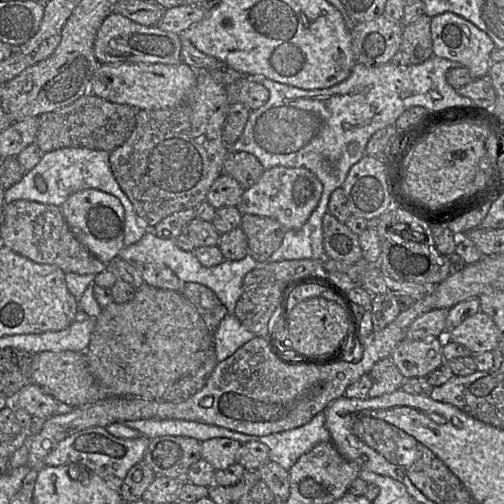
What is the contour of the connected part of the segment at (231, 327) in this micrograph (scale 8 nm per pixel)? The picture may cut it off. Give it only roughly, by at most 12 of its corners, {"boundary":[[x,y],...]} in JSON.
{"boundary":[[227,313],[213,333],[217,361],[255,336]]}

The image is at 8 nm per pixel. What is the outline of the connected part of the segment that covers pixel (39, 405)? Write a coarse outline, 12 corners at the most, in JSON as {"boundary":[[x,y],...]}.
{"boundary":[[35,383],[10,399],[12,407],[48,419],[61,404]]}

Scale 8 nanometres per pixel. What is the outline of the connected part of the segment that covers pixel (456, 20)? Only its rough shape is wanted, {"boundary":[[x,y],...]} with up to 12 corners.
{"boundary":[[452,12],[431,18],[433,55],[488,74],[492,39]]}

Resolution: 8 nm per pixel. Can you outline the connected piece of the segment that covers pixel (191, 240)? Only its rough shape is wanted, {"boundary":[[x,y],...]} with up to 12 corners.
{"boundary":[[194,217],[175,238],[192,251],[216,246],[220,235],[211,222]]}

